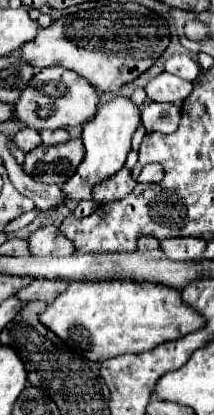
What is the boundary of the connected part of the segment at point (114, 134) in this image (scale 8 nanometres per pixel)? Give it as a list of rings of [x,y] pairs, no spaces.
[[[116,97],[98,109],[96,117],[82,127],[84,129],[82,139],[84,139],[84,147],[86,147],[86,157],[80,163],[74,177],[70,177],[62,185],[62,193],[66,193],[66,201],[76,201],[76,203],[90,201],[92,189],[98,183],[104,183],[106,179],[116,175],[124,167],[126,157],[130,153],[130,139],[132,139],[138,123],[140,123],[140,109],[128,97]]]

